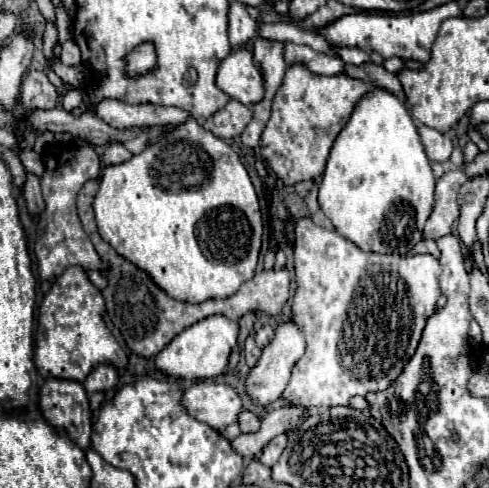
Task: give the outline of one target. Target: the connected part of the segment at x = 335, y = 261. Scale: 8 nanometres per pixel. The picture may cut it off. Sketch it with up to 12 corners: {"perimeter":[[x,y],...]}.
{"perimeter":[[295,227],[281,399],[387,389],[437,309],[439,261]]}

